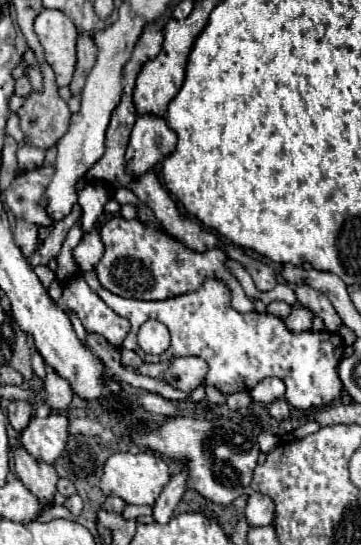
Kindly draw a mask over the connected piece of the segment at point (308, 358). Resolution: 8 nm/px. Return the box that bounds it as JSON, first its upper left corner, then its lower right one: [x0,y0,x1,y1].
[83,272,343,410]

